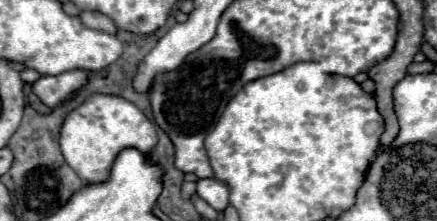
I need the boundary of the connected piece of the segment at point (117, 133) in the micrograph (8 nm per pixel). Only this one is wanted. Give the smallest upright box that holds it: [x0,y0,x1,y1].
[60,95,158,185]

